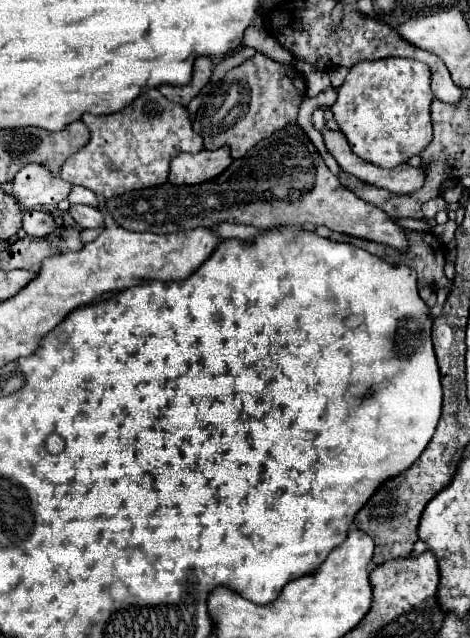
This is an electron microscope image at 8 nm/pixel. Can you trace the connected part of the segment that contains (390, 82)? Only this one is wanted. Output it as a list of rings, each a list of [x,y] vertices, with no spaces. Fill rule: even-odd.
[[[383,58],[383,60],[371,60],[371,62],[359,62],[355,68],[349,70],[345,82],[339,86],[339,98],[331,106],[333,118],[339,124],[339,130],[347,136],[351,150],[361,156],[363,160],[381,166],[381,168],[395,168],[399,164],[405,164],[411,156],[419,154],[431,140],[431,72],[429,66],[413,60],[413,58]]]

